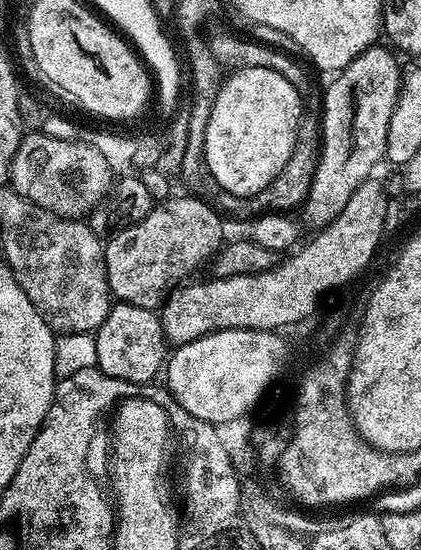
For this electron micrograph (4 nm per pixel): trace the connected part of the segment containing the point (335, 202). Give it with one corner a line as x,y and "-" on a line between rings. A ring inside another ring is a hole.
376,44
369,47
344,70
338,71
332,77
335,79
328,84
327,91
322,91
319,163
308,196
301,205
303,222
311,232
323,230
337,220
337,216
341,216
341,208
349,204
349,196
353,196
353,192
357,192
360,184
367,180
363,170
374,171
378,162
384,161
389,116
393,116
393,108
397,104
401,77
401,62
384,46

